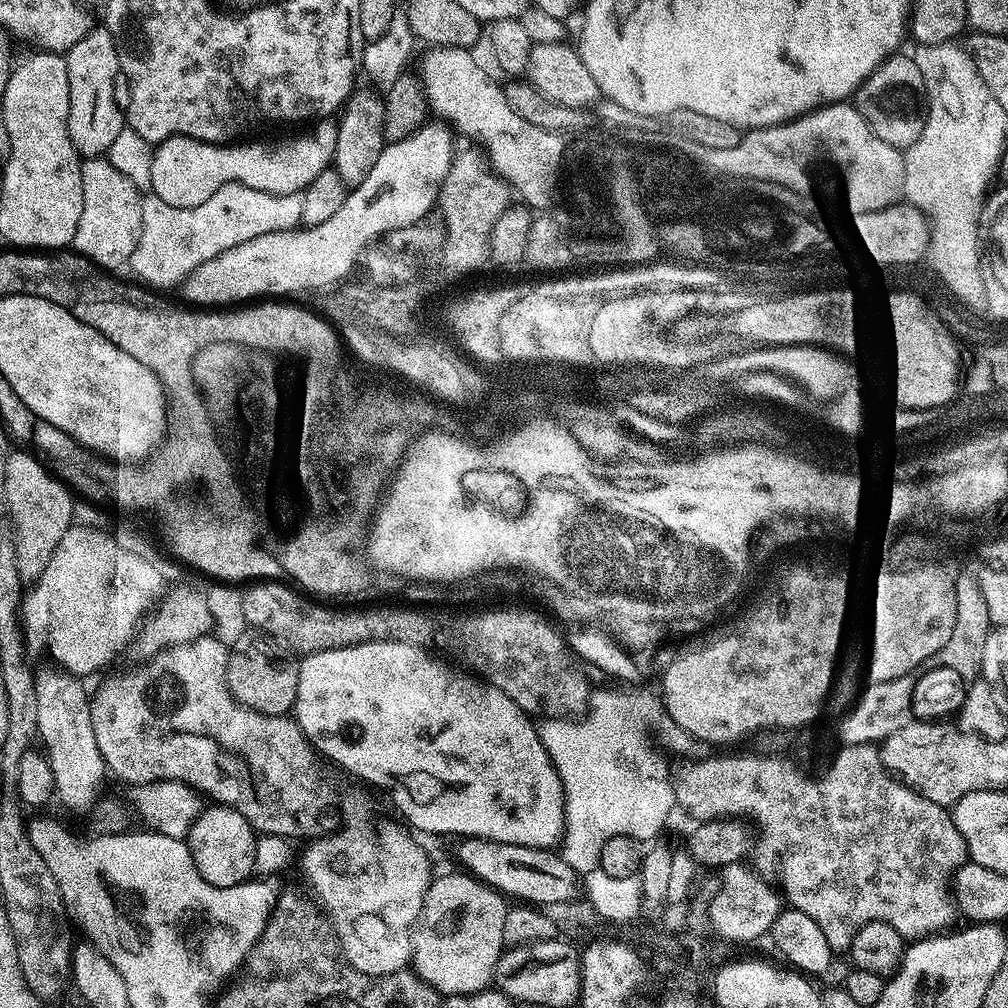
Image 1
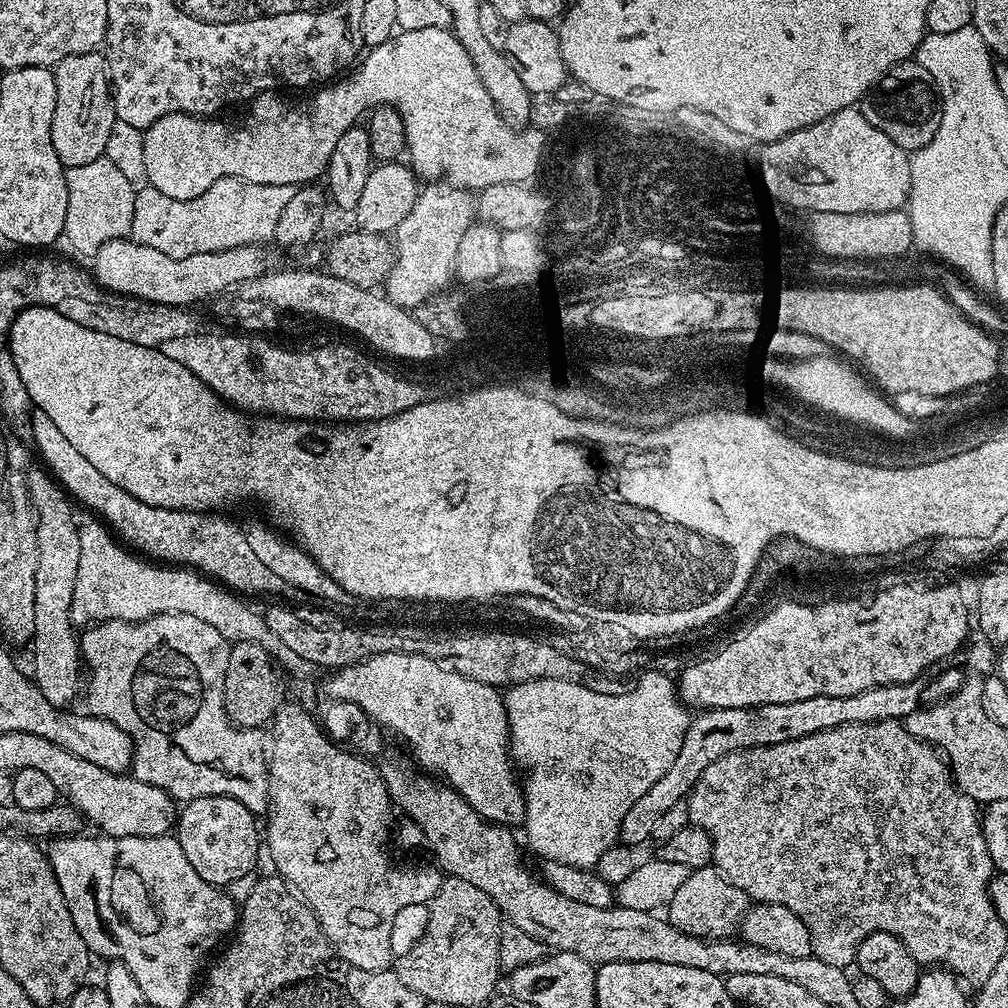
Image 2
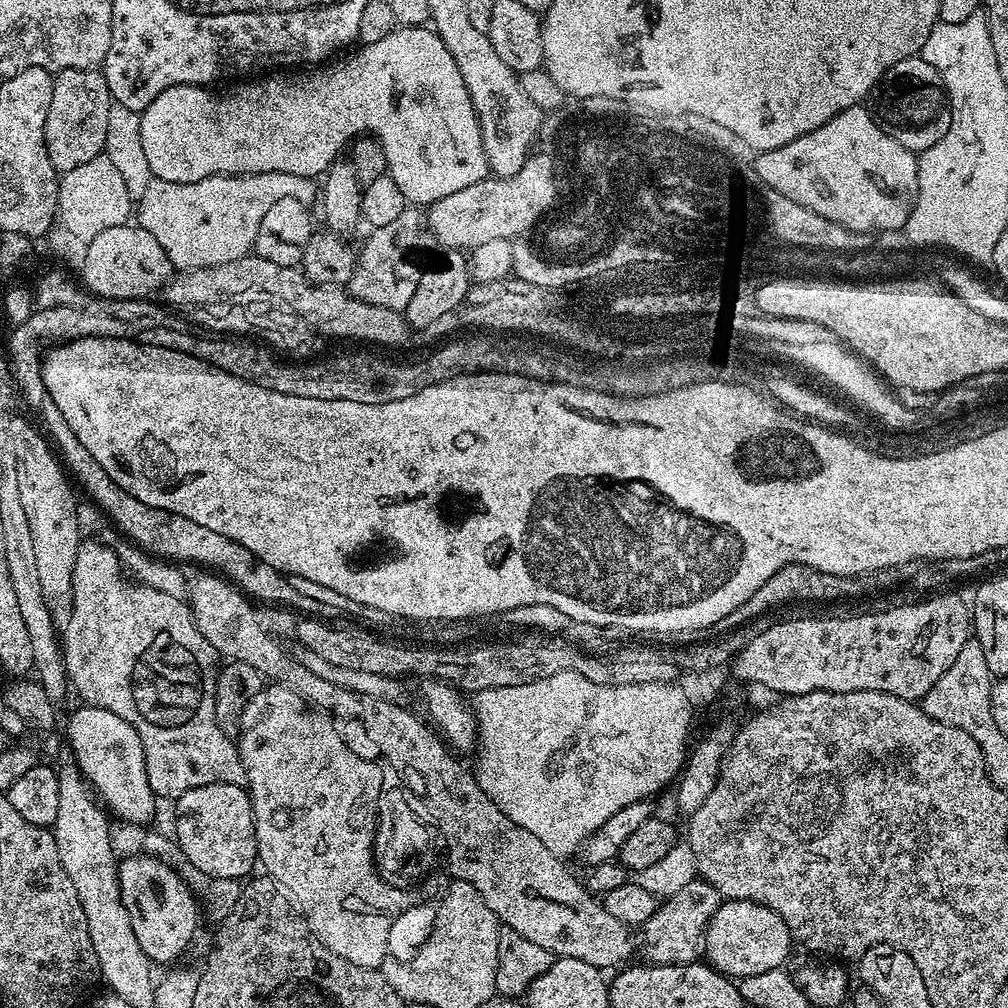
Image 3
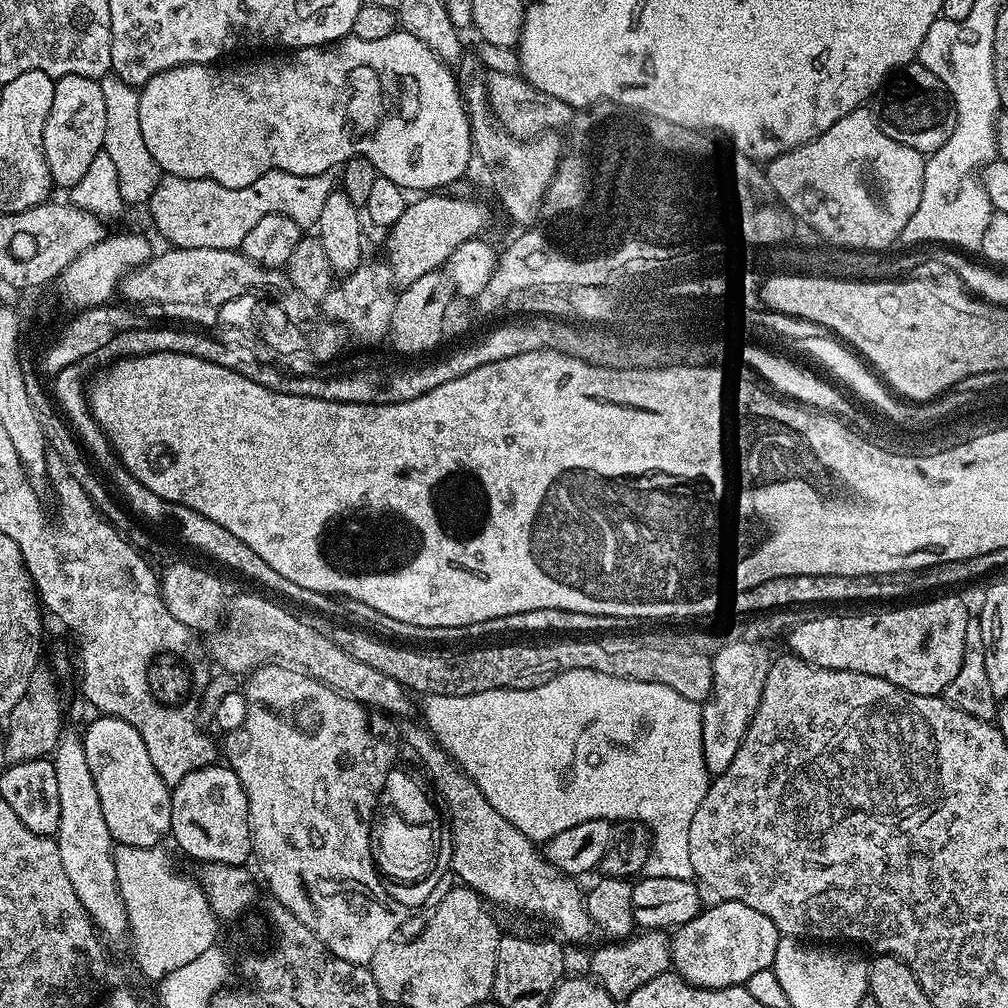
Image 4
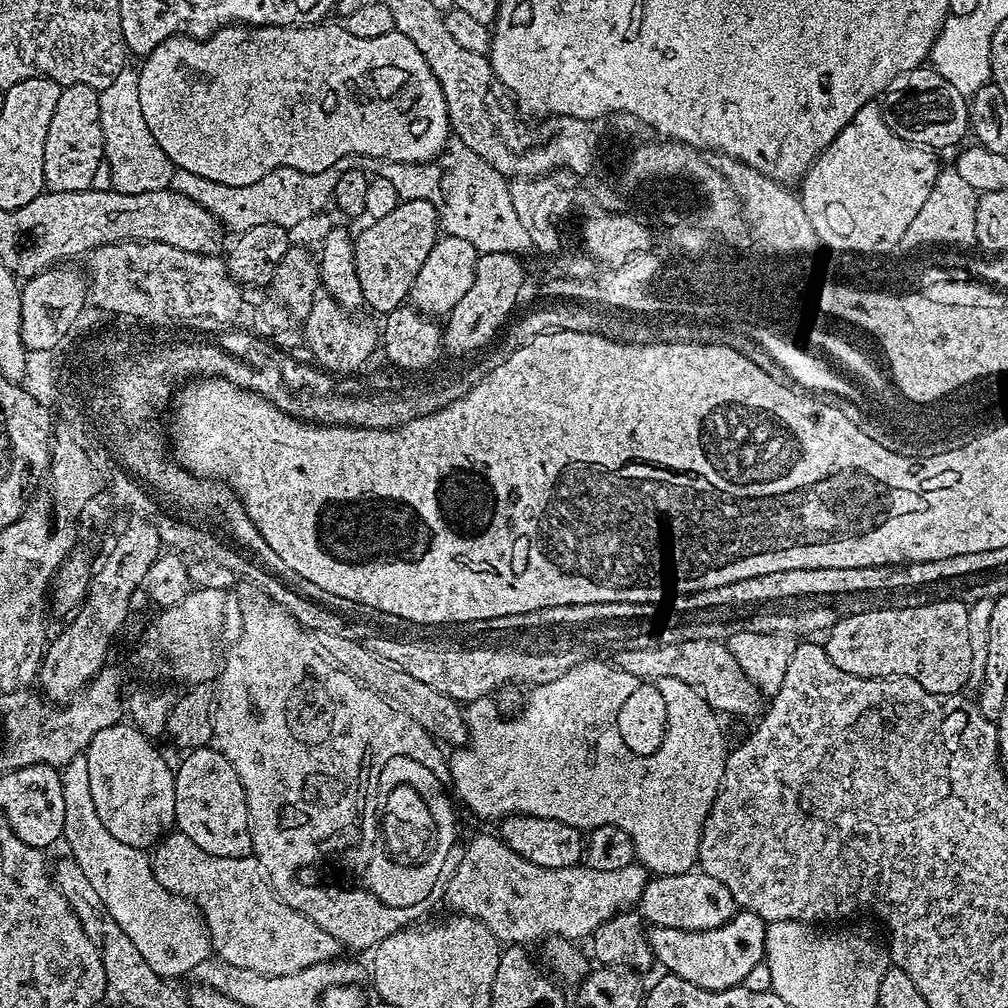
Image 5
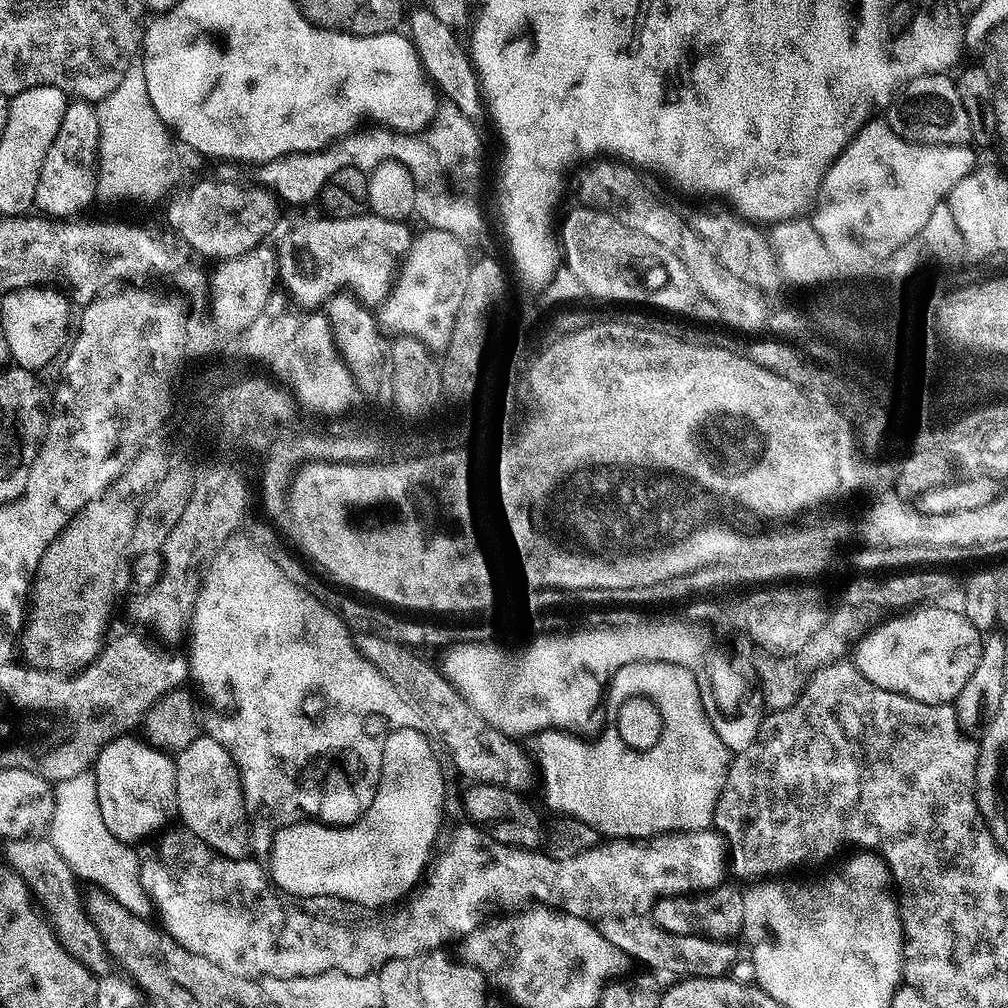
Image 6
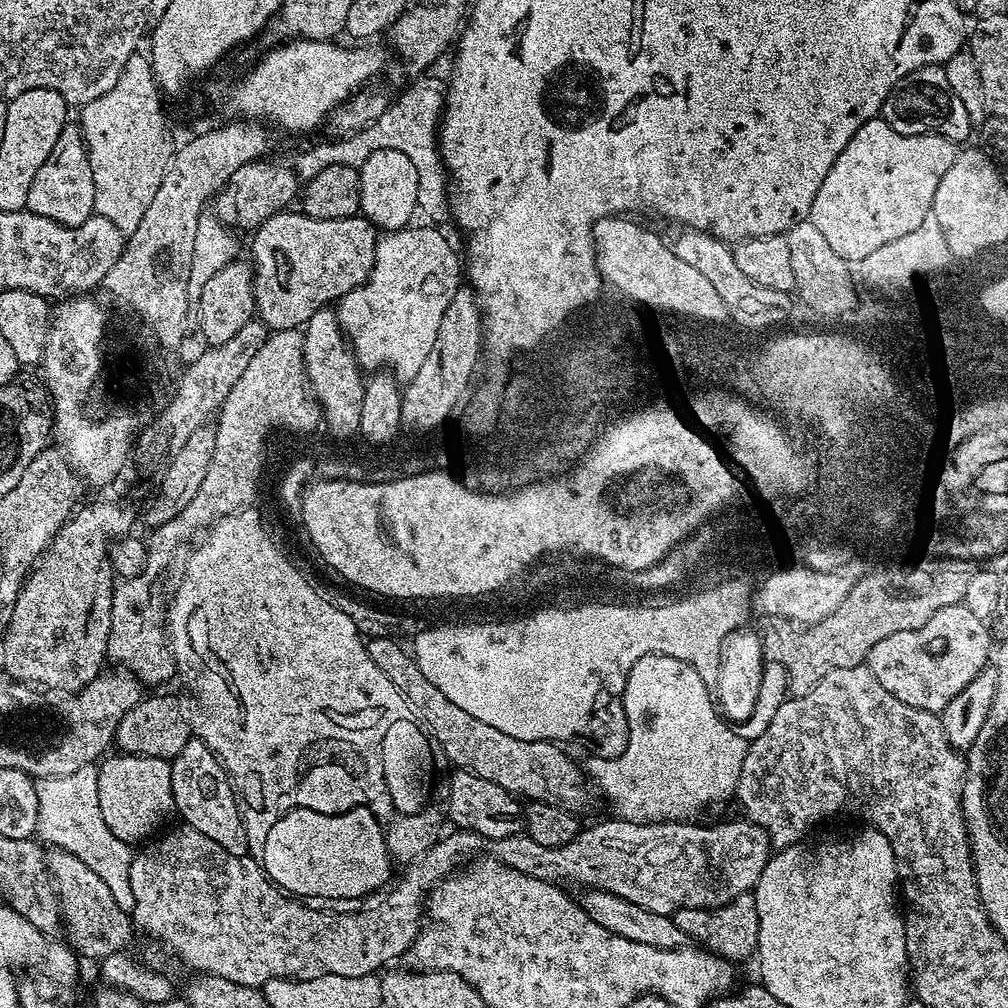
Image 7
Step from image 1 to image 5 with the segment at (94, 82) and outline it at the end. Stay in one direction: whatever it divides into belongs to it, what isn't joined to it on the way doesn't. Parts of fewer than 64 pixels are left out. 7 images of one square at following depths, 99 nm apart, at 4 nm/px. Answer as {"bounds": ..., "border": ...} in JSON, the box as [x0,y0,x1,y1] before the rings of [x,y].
{"bounds":[42,84,104,192],"border":[[[81,84],[61,87],[50,130],[46,130],[46,150],[42,154],[44,186],[49,192],[84,192],[92,187],[94,174],[104,162],[104,139],[100,121],[100,93]]]}

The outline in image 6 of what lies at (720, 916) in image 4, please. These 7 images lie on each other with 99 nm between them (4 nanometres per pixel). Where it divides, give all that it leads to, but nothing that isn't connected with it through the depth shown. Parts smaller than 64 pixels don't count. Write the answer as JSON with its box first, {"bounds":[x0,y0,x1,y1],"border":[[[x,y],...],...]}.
{"bounds":[598,914,738,977],"border":[[[637,914],[634,916],[601,916],[598,927],[602,938],[614,947],[625,952],[627,957],[634,956],[646,964],[653,964],[656,968],[665,968],[668,972],[680,972],[685,977],[694,976],[724,976],[731,973],[736,965],[738,953],[732,940],[709,940],[699,934],[683,936],[670,934],[670,930],[662,930],[652,921],[651,915]]]}

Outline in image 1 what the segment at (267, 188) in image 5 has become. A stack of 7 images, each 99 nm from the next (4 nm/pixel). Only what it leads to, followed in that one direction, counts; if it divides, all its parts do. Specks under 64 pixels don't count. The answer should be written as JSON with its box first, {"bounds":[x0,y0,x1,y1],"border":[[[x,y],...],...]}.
{"bounds":[130,184,278,288],"border":[[[241,184],[222,186],[214,190],[206,202],[193,208],[175,208],[162,202],[162,198],[145,195],[141,202],[141,237],[134,248],[130,269],[137,281],[145,280],[140,281],[145,285],[153,284],[156,288],[179,285],[202,262],[222,254],[222,250],[230,250],[230,246],[238,246],[275,231],[273,210],[278,204],[272,194]]]}

